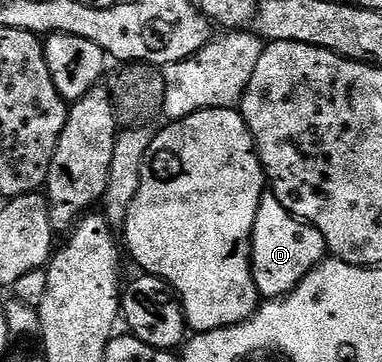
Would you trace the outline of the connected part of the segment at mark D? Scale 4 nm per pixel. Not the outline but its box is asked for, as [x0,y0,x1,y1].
[250,196,327,299]

